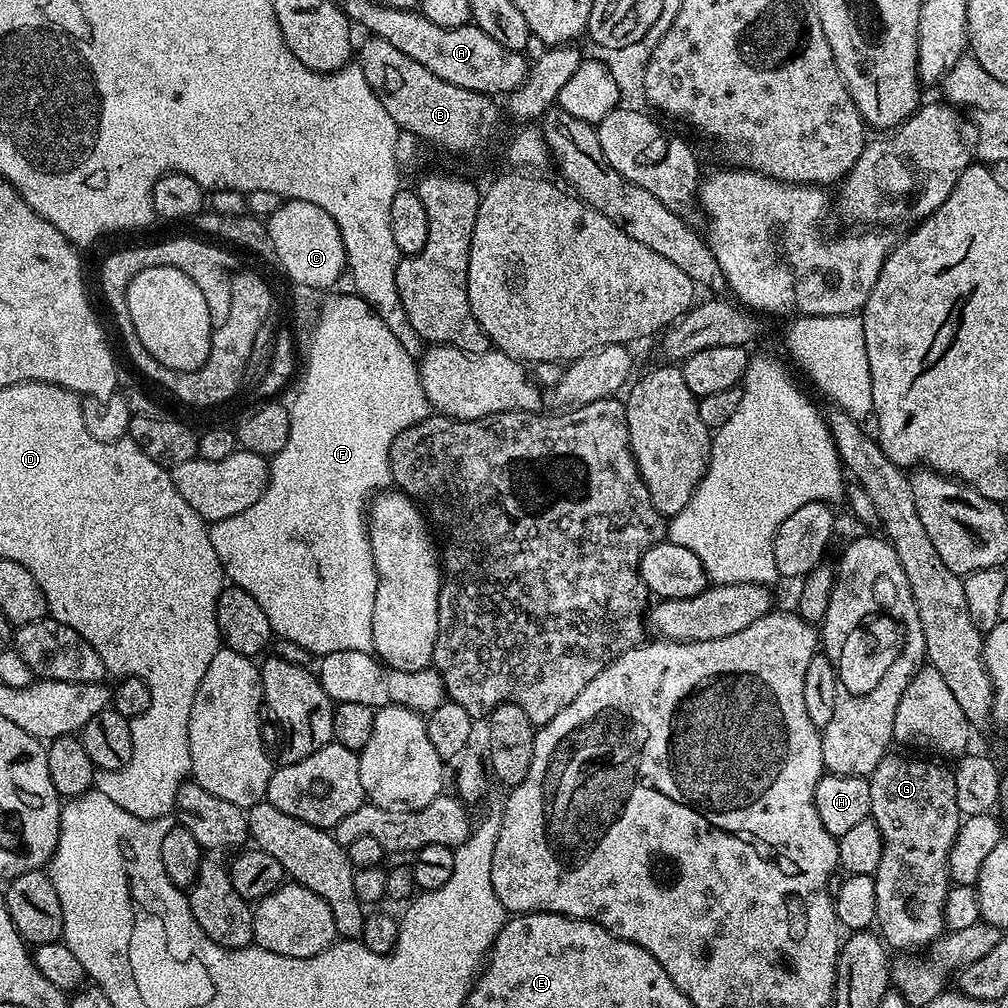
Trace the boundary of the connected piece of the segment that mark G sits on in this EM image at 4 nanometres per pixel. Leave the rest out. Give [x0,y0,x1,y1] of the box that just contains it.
[867,754,962,954]

